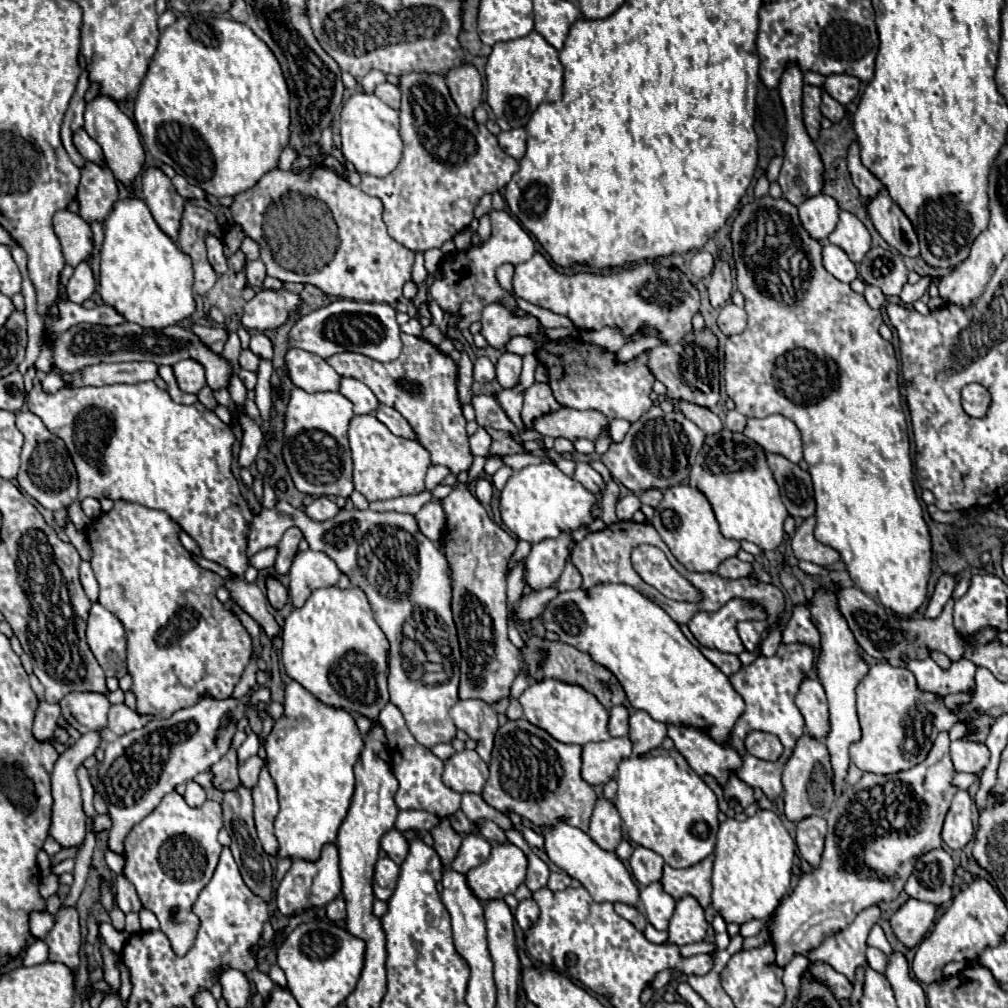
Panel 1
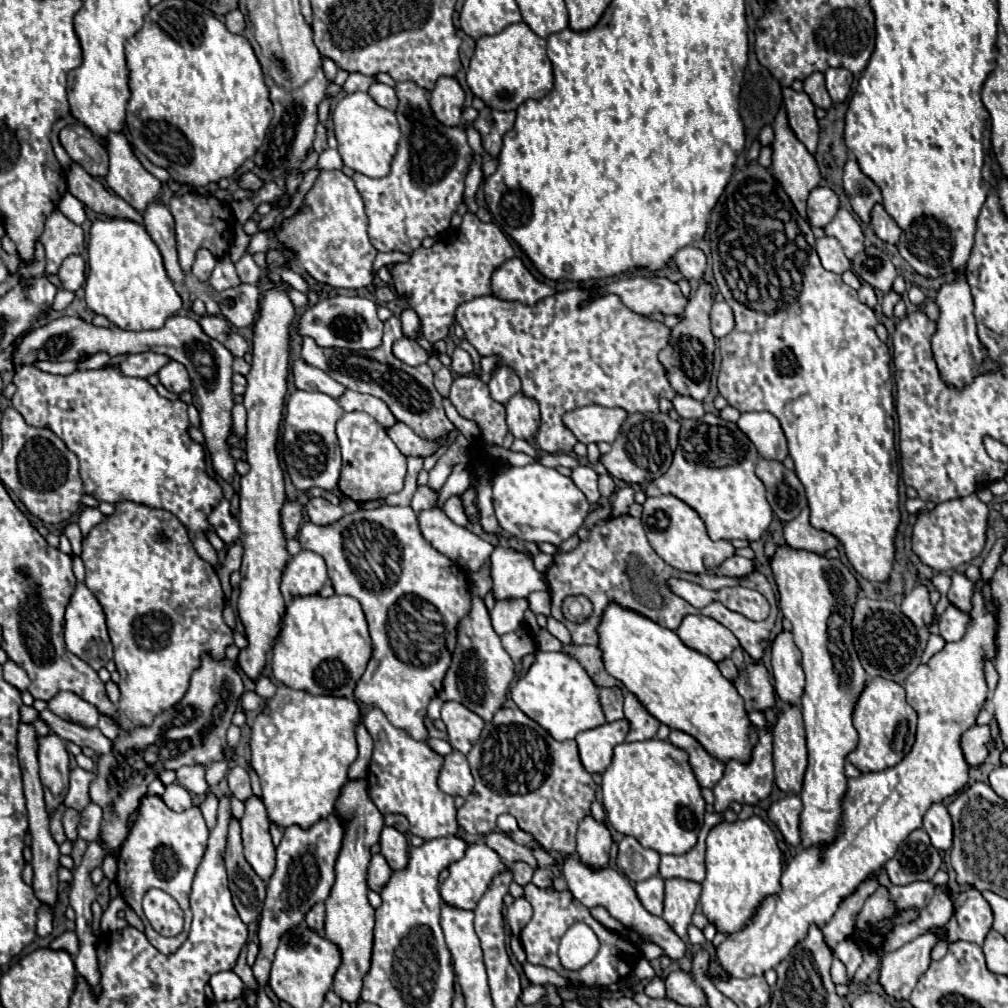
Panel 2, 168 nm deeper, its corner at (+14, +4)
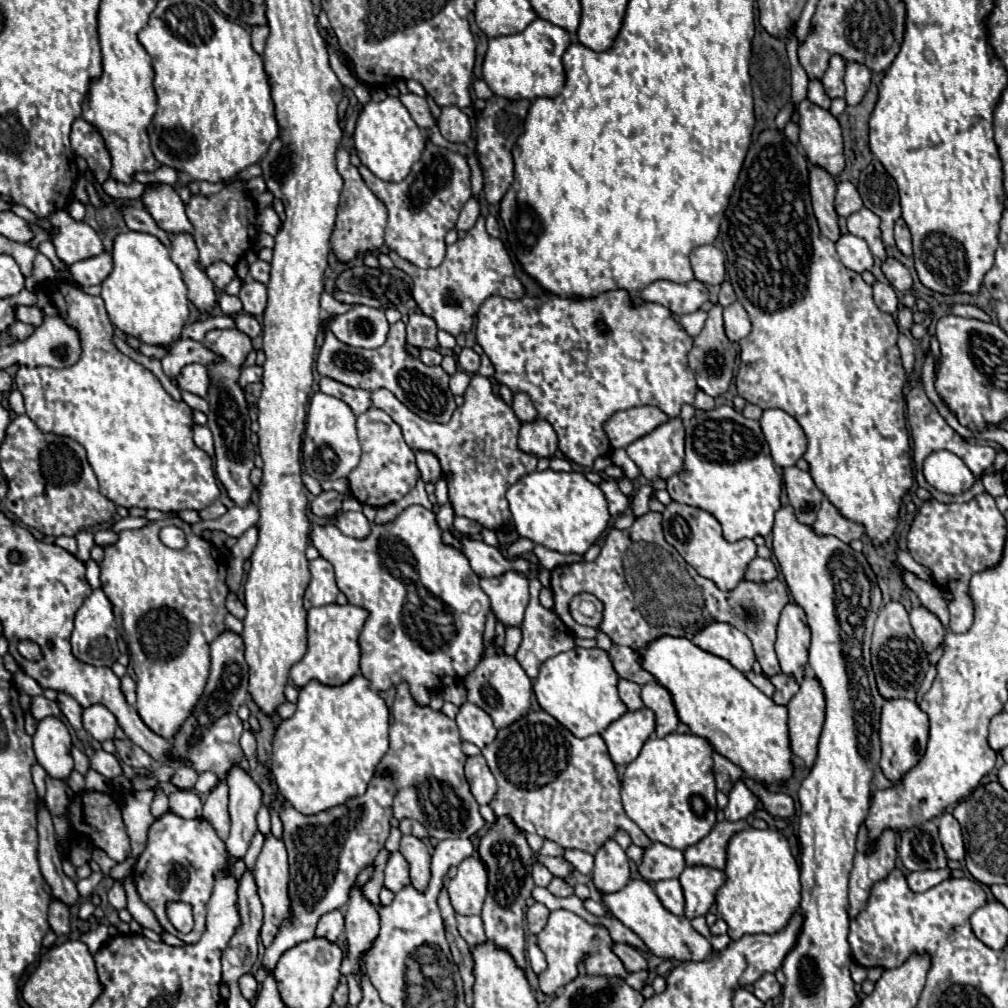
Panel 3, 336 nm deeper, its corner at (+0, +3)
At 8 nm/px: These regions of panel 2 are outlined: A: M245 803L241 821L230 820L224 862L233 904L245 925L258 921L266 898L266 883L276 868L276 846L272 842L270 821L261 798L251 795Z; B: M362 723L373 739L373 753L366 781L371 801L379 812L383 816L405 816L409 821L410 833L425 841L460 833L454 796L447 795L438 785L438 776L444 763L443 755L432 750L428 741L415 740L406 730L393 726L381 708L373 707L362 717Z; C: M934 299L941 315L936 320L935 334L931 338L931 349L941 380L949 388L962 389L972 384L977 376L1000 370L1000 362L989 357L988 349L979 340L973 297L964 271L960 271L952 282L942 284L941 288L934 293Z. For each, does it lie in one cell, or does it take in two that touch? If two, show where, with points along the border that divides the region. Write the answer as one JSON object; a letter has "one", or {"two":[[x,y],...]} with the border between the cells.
{"A":{"two":[[240,821],[239,827],[244,858],[251,869],[265,883]]},"B":"one","C":"one"}

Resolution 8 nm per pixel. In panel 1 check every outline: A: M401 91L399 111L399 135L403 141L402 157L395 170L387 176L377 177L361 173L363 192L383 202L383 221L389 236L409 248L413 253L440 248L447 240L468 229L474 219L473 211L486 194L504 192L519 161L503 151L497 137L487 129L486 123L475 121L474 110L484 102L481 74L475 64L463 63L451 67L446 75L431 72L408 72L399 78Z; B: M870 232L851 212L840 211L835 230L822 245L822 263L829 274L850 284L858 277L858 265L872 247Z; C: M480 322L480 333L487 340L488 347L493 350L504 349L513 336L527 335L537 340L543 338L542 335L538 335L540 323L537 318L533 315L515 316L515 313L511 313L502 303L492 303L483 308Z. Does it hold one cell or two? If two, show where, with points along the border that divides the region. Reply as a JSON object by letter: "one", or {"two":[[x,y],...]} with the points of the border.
{"A":{"two":[[445,75],[445,83],[454,103],[465,115],[472,117]]},"B":{"two":[[826,242],[840,247],[856,266]]},"C":"one"}

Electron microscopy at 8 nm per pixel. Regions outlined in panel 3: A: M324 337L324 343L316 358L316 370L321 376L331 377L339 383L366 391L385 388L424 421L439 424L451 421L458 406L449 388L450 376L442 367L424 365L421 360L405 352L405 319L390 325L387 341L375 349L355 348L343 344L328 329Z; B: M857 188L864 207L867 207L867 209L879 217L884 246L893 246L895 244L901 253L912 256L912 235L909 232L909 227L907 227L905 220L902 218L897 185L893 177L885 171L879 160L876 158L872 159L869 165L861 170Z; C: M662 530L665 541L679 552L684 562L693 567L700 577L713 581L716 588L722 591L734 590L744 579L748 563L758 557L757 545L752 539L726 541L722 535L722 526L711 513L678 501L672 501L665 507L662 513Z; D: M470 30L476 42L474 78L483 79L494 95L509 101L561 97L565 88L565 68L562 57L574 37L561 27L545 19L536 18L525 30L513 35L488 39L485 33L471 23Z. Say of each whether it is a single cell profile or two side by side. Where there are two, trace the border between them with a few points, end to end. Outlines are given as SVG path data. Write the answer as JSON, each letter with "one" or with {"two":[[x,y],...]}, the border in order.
{"A":"one","B":{"two":[[901,218],[898,217],[894,221],[893,239],[895,243]]},"C":"one","D":{"two":[[489,39],[481,63],[482,78]]}}

